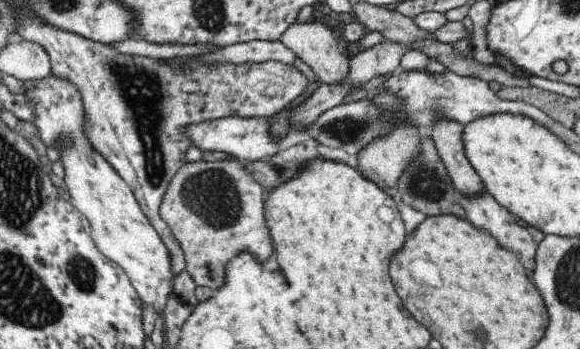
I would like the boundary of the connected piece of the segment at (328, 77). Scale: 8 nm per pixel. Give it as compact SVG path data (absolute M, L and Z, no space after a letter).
M316 22L312 24L293 23L282 32L279 41L290 50L293 50L308 66L311 66L322 85L343 86L349 95L362 88L363 85L352 85L352 81L349 80L350 57L348 57L345 48L338 44L338 40L332 36L332 32L326 26Z

